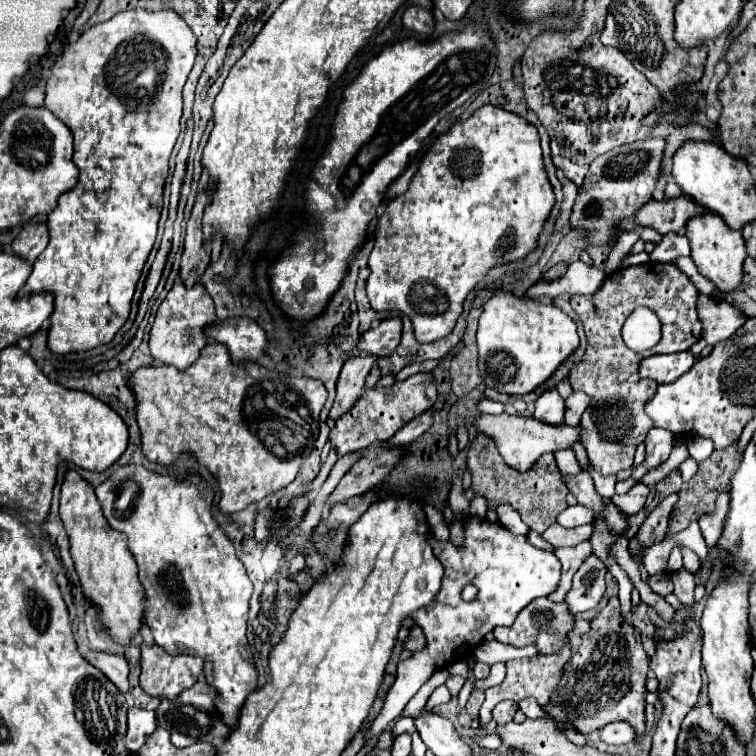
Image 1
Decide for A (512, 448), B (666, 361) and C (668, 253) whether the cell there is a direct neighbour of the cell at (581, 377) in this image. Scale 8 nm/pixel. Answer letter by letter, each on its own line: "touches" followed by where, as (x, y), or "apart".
A: touches (579, 432)
B: touches (643, 376)
C: touches (662, 262)

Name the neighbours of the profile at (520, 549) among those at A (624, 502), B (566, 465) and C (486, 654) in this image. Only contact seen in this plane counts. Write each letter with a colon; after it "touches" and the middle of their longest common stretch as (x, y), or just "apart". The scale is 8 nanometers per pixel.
A: apart
B: apart
C: touches (477, 645)

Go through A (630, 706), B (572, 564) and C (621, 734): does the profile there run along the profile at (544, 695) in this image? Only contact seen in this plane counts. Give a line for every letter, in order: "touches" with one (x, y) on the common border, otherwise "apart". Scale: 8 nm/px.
A: touches (561, 676)
B: apart
C: apart

